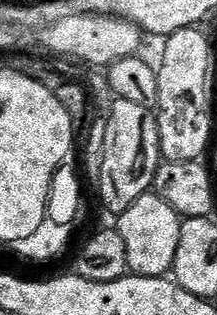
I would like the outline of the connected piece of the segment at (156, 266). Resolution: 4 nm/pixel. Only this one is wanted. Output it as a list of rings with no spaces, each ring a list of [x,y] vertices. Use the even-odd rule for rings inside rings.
[[[151,191],[140,195],[128,211],[117,214],[116,228],[120,239],[124,239],[124,248],[128,250],[128,270],[135,277],[165,278],[173,270],[176,259],[176,247],[180,247],[180,231],[183,218],[176,210]]]

